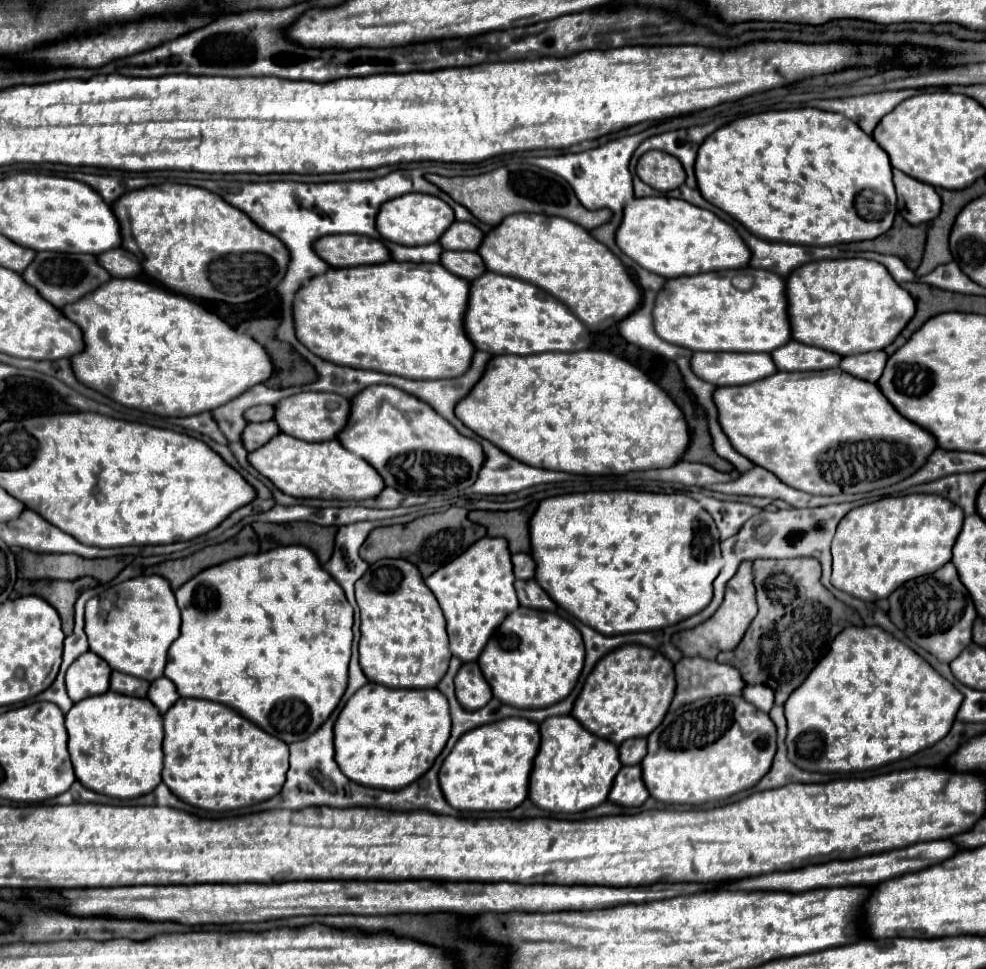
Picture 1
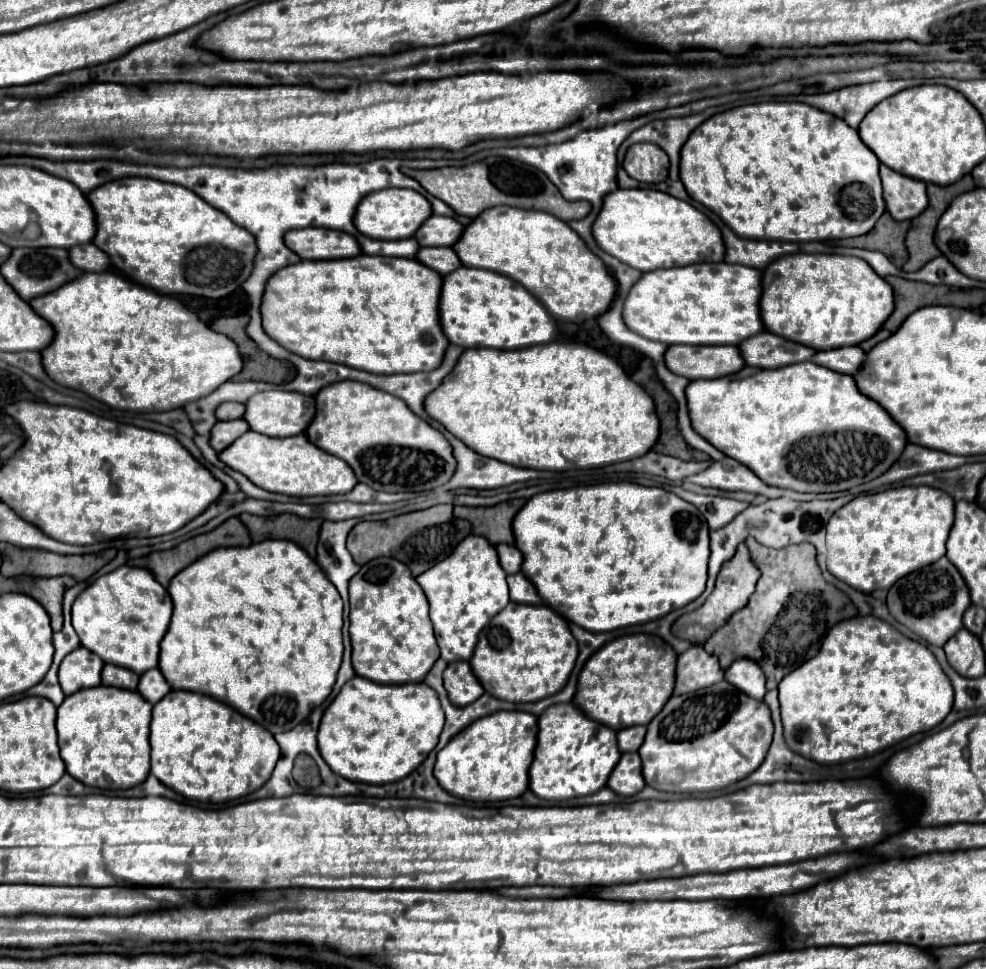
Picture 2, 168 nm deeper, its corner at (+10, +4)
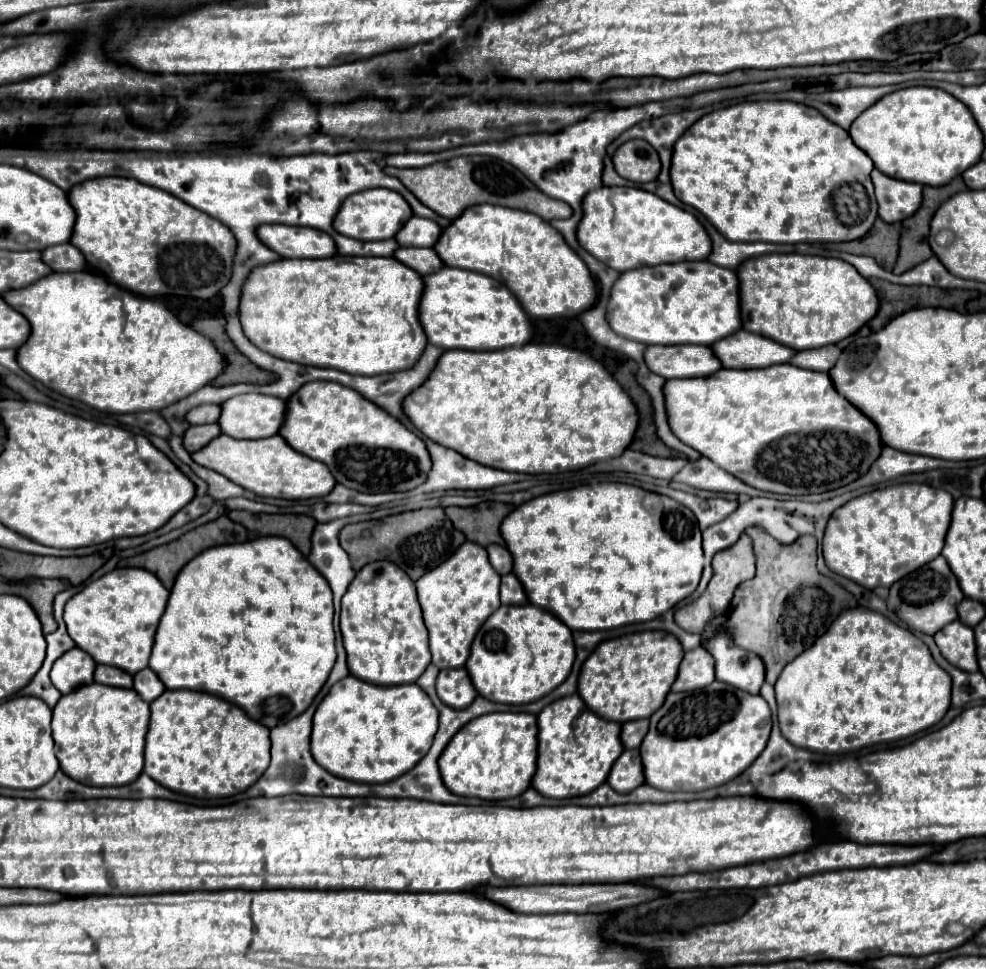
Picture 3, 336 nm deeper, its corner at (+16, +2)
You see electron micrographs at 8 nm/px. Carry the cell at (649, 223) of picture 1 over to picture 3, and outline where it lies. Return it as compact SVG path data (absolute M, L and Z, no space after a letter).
M600 187L584 201L584 217L578 225L580 245L616 271L646 265L708 259L712 243L702 223L688 211L636 187Z

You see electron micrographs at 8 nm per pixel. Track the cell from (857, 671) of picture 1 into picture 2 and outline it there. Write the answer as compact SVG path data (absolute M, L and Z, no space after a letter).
M858 615L834 625L824 639L820 653L806 661L806 665L794 669L790 677L782 679L778 691L786 743L794 753L802 753L804 757L824 765L868 757L910 735L930 731L952 711L954 701L952 683L932 651L872 615Z

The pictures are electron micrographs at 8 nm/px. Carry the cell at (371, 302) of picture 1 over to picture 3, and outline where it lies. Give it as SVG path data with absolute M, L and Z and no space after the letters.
M334 255L328 259L280 259L276 263L268 263L264 267L258 267L256 271L250 273L248 281L242 287L240 321L242 321L244 333L248 335L248 339L256 347L264 349L270 355L276 355L278 359L296 361L300 365L332 367L332 369L354 373L354 375L380 375L380 373L388 373L388 371L404 371L404 369L412 367L412 363L416 363L416 359L420 359L420 355L424 353L428 339L426 339L426 333L424 333L420 319L418 319L418 303L420 303L422 291L424 291L422 277L392 257L342 257L342 255Z

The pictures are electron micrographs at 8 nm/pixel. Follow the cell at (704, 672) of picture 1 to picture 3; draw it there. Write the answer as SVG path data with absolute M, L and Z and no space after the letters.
M704 647L684 653L680 673L672 685L672 691L694 691L714 681L714 659Z

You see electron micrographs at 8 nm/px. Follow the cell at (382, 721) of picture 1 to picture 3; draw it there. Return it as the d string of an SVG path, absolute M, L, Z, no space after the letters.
M348 675L316 709L312 755L336 777L356 783L388 783L410 771L428 753L436 729L438 709L416 683L380 687Z

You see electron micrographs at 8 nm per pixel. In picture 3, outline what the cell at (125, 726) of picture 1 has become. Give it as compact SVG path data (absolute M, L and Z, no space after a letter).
M84 685L60 699L54 707L52 737L60 769L78 783L92 787L120 787L142 773L148 703L134 689Z

